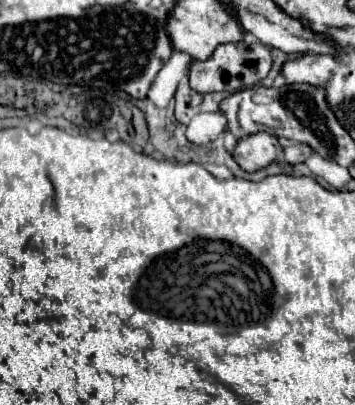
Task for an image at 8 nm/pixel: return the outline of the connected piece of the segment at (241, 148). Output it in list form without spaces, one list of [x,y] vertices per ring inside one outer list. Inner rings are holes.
[[[256,133],[250,137],[244,137],[238,141],[236,151],[234,151],[236,163],[244,171],[258,171],[270,165],[272,161],[282,159],[282,147],[278,139],[270,133]]]

